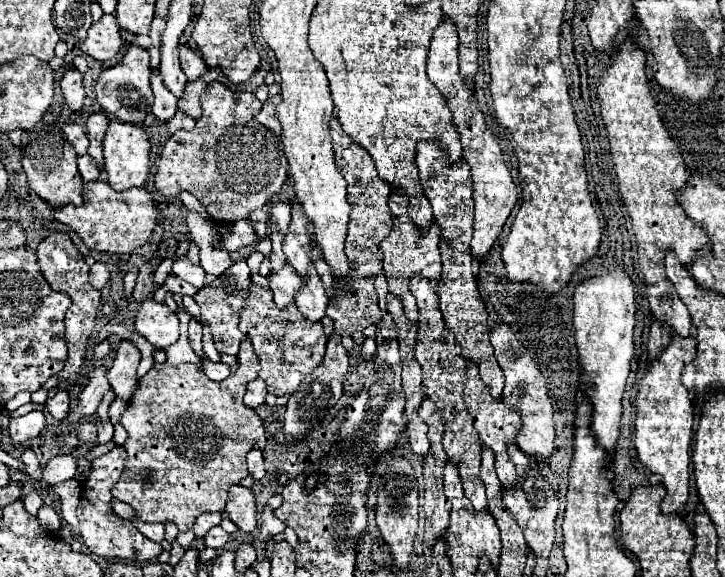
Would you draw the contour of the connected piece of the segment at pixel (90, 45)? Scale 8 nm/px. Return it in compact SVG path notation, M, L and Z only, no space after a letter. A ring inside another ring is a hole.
M102 15L98 23L92 23L88 37L80 41L80 49L98 61L112 59L120 51L120 47L122 39L114 15Z

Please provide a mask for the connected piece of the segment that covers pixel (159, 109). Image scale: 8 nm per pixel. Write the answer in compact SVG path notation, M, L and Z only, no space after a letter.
M156 71L152 75L152 91L154 91L154 101L152 101L152 113L156 115L158 121L168 123L174 113L178 111L178 99L164 87L160 73Z

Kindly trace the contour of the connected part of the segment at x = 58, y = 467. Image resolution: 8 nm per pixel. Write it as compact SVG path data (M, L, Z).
M56 455L44 467L44 481L50 485L74 479L76 459L72 455Z

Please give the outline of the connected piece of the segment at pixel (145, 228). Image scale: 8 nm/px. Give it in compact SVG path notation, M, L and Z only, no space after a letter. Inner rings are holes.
M90 181L84 187L84 205L54 209L54 219L72 227L86 247L106 253L130 253L144 245L156 223L156 205L146 189L114 191L106 181Z

